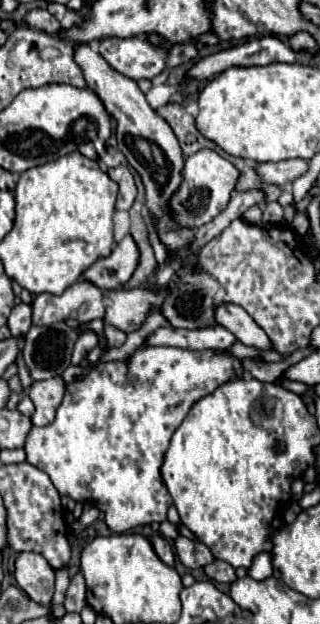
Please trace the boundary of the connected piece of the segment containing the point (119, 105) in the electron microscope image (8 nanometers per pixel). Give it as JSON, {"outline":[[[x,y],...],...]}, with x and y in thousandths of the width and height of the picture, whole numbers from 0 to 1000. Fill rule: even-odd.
{"outline":[[[247,71],[234,74],[234,99],[259,109],[266,128],[278,144],[291,144],[328,176],[359,189],[366,196],[366,228],[372,228],[372,240],[391,247],[391,253],[403,256],[403,263],[434,276],[447,295],[453,295],[453,308],[459,308],[459,333],[478,346],[497,346],[497,378],[503,388],[516,388],[528,394],[528,401],[547,397],[578,397],[584,385],[603,385],[603,372],[559,372],[547,365],[547,359],[534,359],[534,353],[522,353],[522,321],[534,314],[534,308],[559,298],[566,288],[566,269],[572,269],[572,247],[559,237],[559,228],[547,224],[547,215],[534,212],[534,205],[516,199],[509,189],[491,186],[491,179],[459,167],[453,151],[434,144],[428,131],[384,122],[378,115],[359,115],[278,71]]]}

